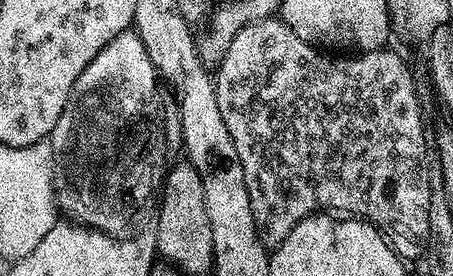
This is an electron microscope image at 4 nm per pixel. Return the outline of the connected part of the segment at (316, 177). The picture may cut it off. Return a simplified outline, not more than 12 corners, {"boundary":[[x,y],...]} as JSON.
{"boundary":[[280,17],[215,71],[266,248],[372,223],[426,254],[409,67],[332,59]]}

